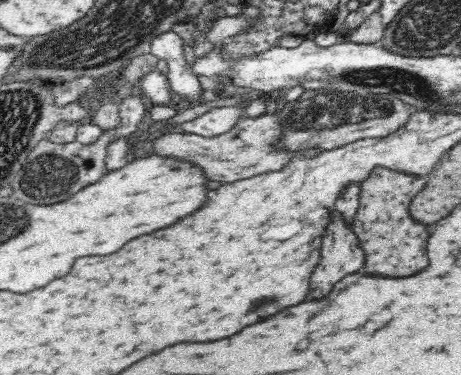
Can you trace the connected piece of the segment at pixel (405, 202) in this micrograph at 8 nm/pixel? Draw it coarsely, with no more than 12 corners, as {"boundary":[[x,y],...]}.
{"boundary":[[375,167],[355,233],[365,271],[427,267],[429,231],[409,215],[425,177]]}

